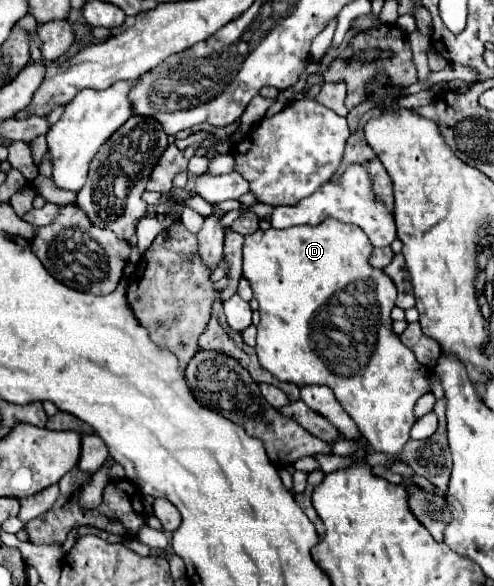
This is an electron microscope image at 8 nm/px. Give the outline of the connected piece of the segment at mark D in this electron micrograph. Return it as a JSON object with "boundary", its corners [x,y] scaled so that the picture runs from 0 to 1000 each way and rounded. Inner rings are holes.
{"boundary":[[[664,372],[656,379],[648,379],[644,386],[591,386],[591,389],[575,389],[575,392],[559,392],[559,389],[543,389],[543,392],[518,392],[510,399],[498,403],[498,413],[494,413],[494,471],[506,478],[506,488],[510,488],[510,498],[514,505],[522,509],[526,515],[526,549],[520,556],[518,573],[518,604],[522,604],[522,614],[530,621],[530,628],[538,628],[543,635],[551,635],[563,648],[575,648],[575,652],[595,652],[603,659],[615,659],[615,655],[664,655],[676,672],[680,672],[680,683],[692,689],[692,696],[709,706],[709,713],[721,720],[729,741],[741,747],[741,754],[749,758],[753,768],[761,771],[777,771],[785,775],[785,782],[794,782],[794,792],[789,792],[789,802],[810,809],[826,826],[842,826],[834,819],[834,802],[826,799],[826,792],[810,792],[810,785],[802,785],[802,778],[810,778],[818,758],[830,751],[830,730],[838,724],[838,689],[842,683],[874,666],[874,655],[870,655],[870,631],[858,628],[850,618],[842,618],[838,604],[810,584],[806,570],[798,570],[794,563],[794,543],[789,543],[789,529],[802,522],[802,488],[794,485],[789,471],[773,461],[773,457],[753,457],[745,451],[749,444],[749,433],[753,433],[753,416],[745,410],[745,403],[737,399],[733,389],[717,386],[717,382],[696,382],[696,379],[684,379],[676,372]]]}

